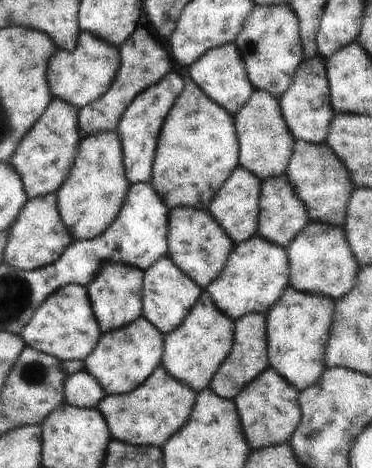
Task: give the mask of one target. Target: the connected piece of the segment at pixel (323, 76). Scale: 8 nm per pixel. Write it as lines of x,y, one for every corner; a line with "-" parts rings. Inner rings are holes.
314,56
312,59
303,61
293,80
292,88
279,100
281,111
284,113
286,124
294,140
315,145
325,142
336,113
332,107
332,93
329,89
328,69
325,67
324,58

